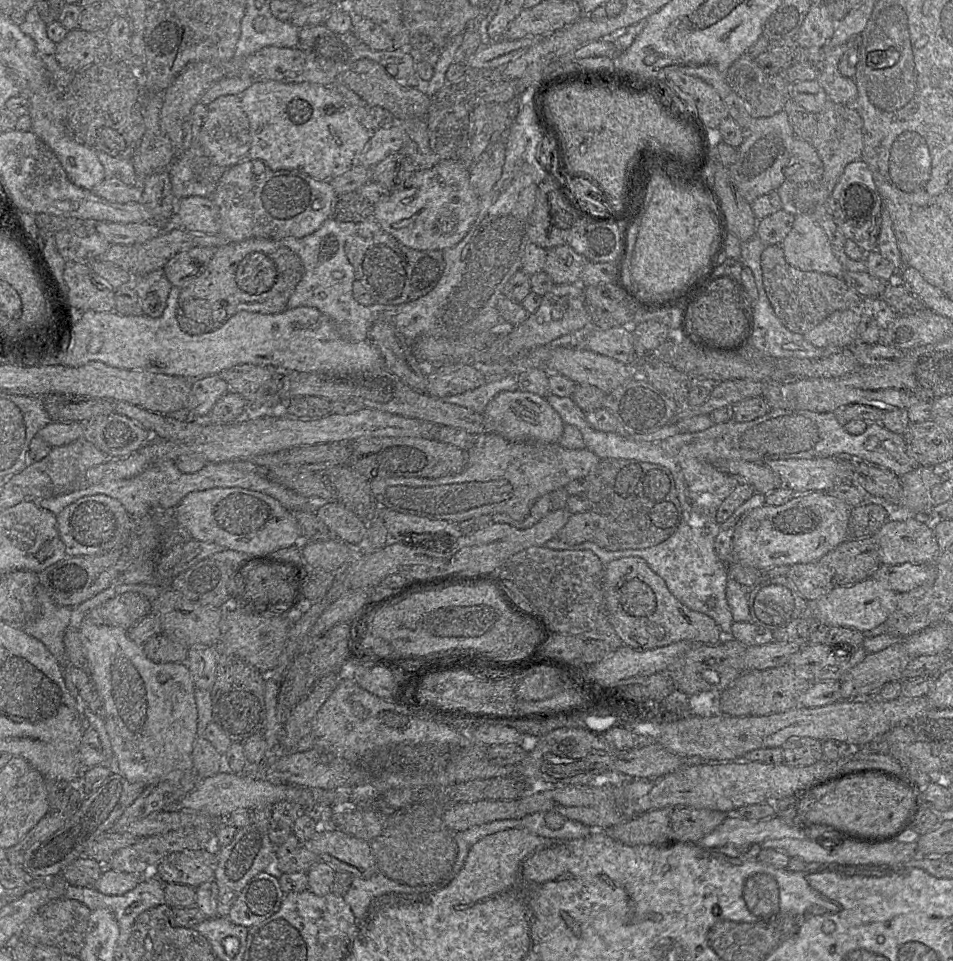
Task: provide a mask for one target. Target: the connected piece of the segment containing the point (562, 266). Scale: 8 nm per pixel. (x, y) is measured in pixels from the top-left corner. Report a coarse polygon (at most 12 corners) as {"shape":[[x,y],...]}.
{"shape":[[568,244],[548,249],[555,285],[579,284],[589,260]]}

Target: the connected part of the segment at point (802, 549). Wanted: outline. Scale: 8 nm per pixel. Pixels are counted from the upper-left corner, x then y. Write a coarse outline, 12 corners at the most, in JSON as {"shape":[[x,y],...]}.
{"shape":[[813,491],[752,510],[733,562],[818,561],[849,538],[851,507]]}

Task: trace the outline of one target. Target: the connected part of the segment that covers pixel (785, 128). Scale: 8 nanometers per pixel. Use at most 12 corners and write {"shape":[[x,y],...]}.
{"shape":[[784,110],[750,118],[729,176],[752,203],[777,190],[794,131]]}

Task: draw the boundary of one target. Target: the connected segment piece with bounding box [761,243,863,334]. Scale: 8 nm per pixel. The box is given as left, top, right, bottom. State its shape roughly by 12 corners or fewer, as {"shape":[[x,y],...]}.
{"shape":[[781,243],[761,254],[773,310],[804,334],[862,308],[842,277],[795,268]]}

